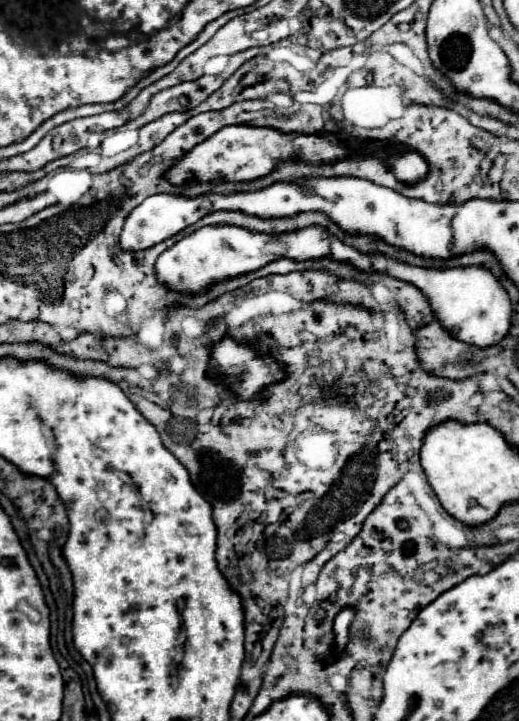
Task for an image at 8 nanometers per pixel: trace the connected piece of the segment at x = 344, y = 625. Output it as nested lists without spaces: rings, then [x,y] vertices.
[[[344,608],[344,610],[336,616],[336,620],[334,620],[336,648],[338,648],[338,650],[342,650],[342,648],[346,646],[346,642],[348,642],[348,626],[350,626],[352,618],[354,618],[354,610],[352,610],[352,608]]]

